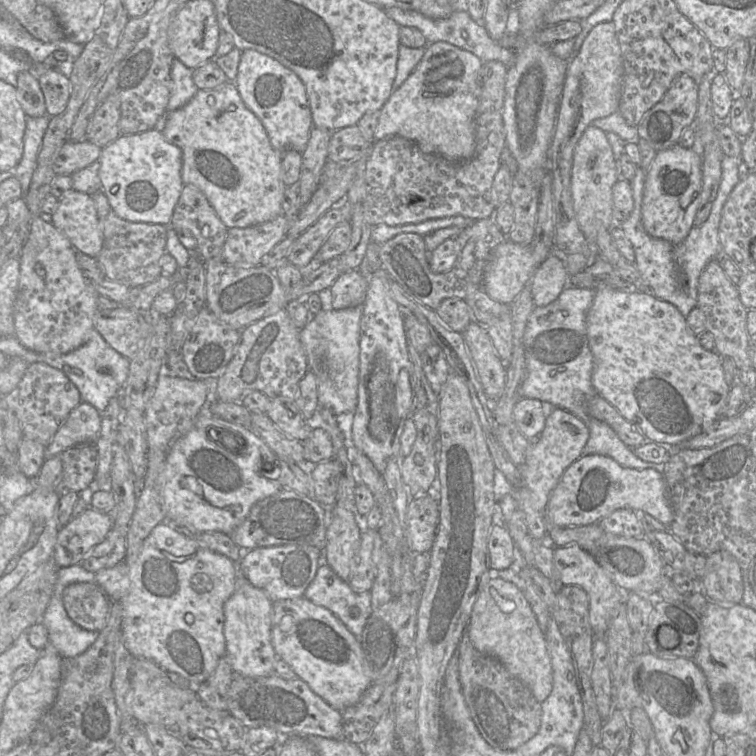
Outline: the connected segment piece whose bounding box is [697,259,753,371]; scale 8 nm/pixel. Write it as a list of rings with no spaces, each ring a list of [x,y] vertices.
[[[717,259],[711,260],[698,280],[697,306],[705,315],[706,330],[713,334],[715,351],[721,357],[730,357],[739,371],[753,367],[749,356],[752,345],[747,331],[748,309],[740,299],[736,285],[726,275]]]

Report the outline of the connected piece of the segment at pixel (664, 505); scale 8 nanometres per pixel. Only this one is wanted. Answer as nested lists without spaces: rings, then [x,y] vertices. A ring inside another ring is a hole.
[[[589,454],[574,461],[564,472],[550,495],[546,520],[557,527],[591,525],[621,508],[640,509],[670,526],[673,512],[663,473],[653,468],[623,467],[609,456]]]

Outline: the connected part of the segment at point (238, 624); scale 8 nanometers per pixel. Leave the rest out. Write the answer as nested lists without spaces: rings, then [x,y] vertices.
[[[237,567],[235,590],[224,604],[225,656],[228,658],[233,672],[250,678],[266,677],[275,673],[274,663],[278,657],[271,642],[272,605],[273,602],[267,594],[262,589],[254,587],[239,573]]]

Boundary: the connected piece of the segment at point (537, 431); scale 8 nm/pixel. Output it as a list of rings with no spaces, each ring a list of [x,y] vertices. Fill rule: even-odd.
[[[523,397],[514,407],[514,422],[523,435],[532,442],[540,437],[550,412],[551,409],[547,411],[547,403]]]

